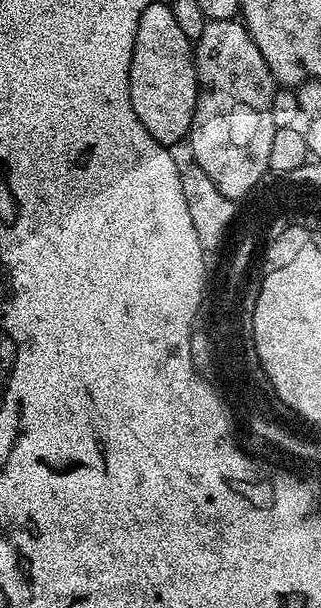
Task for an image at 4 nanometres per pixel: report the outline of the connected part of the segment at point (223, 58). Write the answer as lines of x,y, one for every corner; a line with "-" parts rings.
211,19
206,22
203,33
195,41
195,62
197,104
187,136
191,149
195,149
195,165
203,169
211,181
215,181
219,193
234,201
244,200
269,171
271,137
275,137
277,132
275,121
271,121
271,101
275,90
273,74
244,22
237,19

